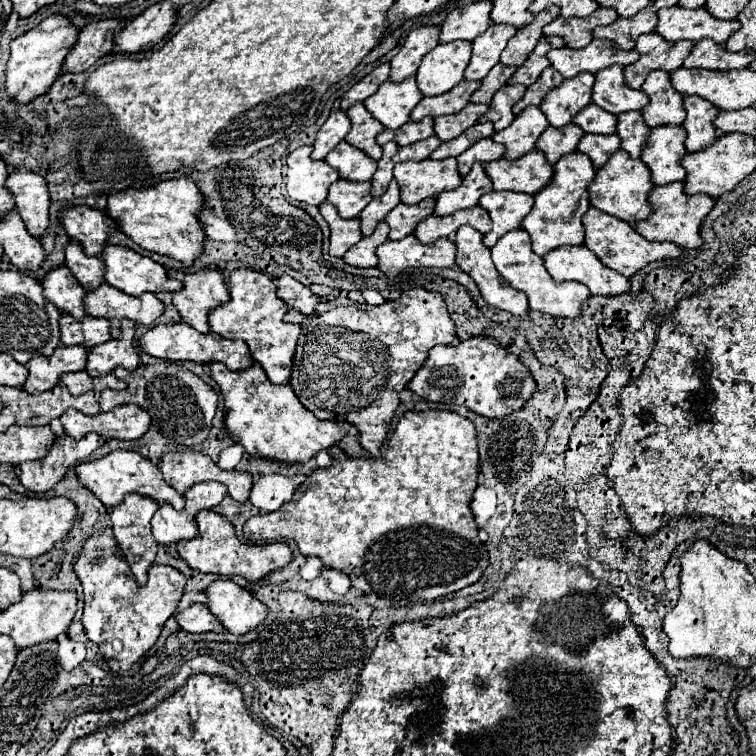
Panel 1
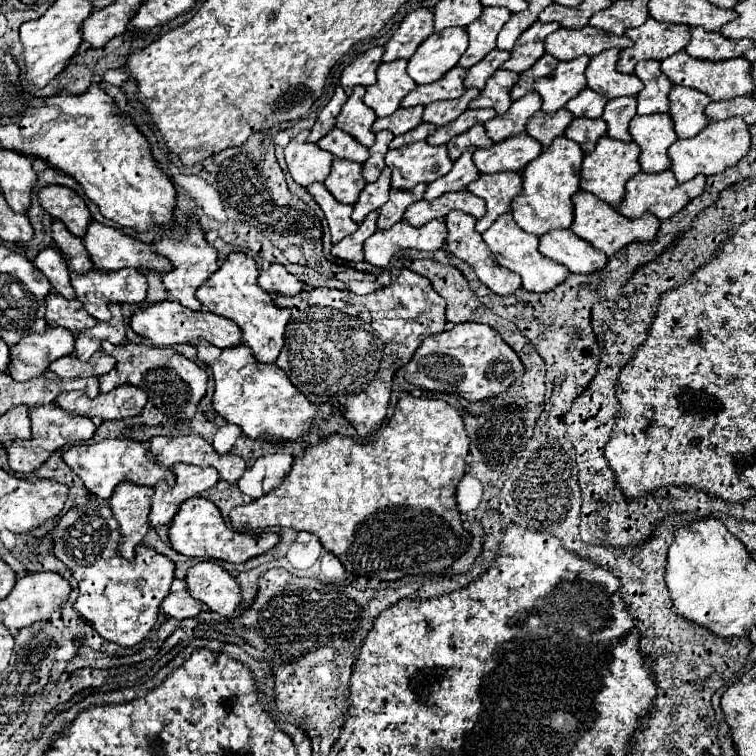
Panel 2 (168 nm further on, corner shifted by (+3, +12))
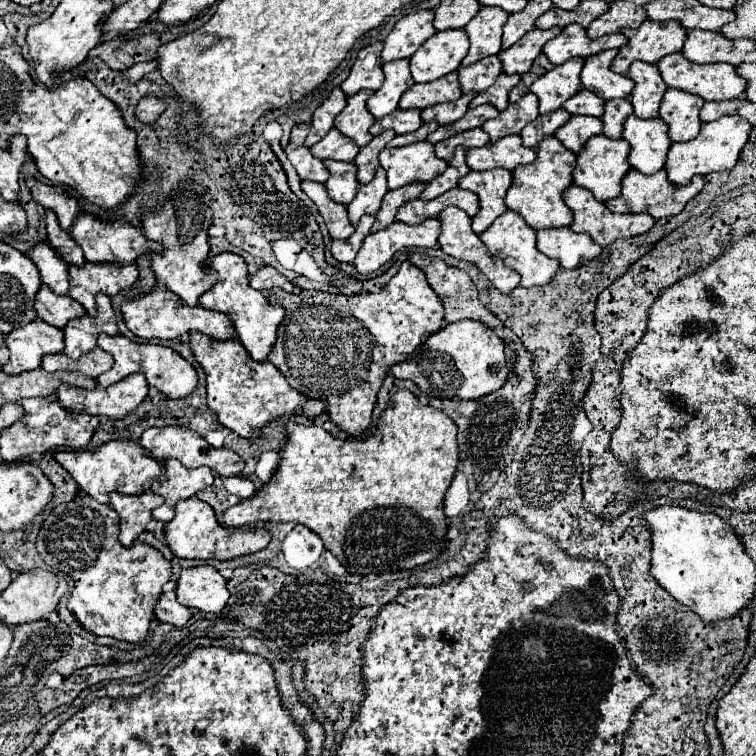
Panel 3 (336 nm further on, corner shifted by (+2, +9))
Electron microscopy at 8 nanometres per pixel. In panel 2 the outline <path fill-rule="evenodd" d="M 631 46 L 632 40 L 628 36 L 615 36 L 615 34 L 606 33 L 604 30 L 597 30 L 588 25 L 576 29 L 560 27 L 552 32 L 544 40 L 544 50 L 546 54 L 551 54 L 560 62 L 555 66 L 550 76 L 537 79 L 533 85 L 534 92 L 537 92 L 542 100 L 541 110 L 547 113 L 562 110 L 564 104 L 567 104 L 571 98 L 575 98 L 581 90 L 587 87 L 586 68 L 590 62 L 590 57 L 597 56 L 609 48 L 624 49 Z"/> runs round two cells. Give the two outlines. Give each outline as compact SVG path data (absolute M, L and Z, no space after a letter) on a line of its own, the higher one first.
M592 26L584 28L560 27L544 40L546 54L560 61L569 61L578 56L597 56L609 48L624 49L632 46L628 36L615 36Z
M578 56L569 61L560 61L550 76L535 81L534 92L542 100L542 108L547 113L562 110L571 98L575 98L587 87L586 68L590 56Z

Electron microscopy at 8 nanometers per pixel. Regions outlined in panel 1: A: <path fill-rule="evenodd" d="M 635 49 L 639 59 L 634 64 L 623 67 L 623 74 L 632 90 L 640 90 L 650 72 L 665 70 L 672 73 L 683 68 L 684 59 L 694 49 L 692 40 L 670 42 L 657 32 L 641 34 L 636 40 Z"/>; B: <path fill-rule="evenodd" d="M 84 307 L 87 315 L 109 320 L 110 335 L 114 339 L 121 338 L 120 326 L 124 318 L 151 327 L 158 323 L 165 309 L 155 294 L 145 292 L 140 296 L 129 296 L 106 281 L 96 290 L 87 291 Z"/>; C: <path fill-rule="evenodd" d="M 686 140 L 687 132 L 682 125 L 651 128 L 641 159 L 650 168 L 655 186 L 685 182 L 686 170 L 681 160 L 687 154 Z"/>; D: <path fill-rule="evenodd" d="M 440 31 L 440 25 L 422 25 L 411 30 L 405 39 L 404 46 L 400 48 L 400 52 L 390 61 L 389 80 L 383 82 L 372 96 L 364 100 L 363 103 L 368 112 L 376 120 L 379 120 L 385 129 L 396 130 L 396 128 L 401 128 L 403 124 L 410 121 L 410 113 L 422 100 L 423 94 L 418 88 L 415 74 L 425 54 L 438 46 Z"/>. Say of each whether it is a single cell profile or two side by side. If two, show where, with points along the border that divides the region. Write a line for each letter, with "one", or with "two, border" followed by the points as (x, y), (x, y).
A: one
B: one
C: one
D: two, border (414, 76), (410, 75), (397, 83), (389, 81)

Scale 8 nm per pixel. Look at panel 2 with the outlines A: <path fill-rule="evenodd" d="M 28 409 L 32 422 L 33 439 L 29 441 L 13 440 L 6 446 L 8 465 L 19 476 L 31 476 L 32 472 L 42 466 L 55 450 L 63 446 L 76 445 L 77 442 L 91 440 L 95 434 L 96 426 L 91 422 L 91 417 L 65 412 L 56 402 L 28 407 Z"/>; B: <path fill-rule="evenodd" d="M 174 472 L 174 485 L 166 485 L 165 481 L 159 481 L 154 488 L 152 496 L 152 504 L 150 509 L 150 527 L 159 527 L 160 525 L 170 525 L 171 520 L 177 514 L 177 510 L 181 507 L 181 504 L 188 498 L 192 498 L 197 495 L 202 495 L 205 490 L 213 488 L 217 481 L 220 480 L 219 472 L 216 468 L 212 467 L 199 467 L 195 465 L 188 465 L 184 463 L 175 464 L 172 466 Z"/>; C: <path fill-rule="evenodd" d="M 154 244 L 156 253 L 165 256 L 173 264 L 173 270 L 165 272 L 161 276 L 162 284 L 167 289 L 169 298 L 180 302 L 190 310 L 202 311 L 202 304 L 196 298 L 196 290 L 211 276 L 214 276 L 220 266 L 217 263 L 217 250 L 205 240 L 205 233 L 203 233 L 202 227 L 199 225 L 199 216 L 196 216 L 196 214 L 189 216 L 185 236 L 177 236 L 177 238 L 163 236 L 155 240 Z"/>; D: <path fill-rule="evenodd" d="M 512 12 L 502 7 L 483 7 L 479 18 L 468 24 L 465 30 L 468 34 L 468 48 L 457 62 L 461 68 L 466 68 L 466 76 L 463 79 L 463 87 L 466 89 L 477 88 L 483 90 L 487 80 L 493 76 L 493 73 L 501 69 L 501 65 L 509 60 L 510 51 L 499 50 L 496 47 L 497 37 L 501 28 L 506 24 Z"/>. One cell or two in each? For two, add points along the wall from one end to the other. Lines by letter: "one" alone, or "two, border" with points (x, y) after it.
A: one
B: one
C: one
D: two, border (496, 47), (481, 58), (467, 69)

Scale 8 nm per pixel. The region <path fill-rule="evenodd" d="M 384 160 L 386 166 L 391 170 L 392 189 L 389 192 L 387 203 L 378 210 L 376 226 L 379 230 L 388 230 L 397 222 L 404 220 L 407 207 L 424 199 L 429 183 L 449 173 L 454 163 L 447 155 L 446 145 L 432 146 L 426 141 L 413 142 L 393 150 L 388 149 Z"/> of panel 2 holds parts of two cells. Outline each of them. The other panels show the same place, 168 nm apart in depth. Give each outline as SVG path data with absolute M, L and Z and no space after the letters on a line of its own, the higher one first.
M426 141L413 142L396 149L388 149L385 156L385 164L391 170L391 186L399 190L409 190L424 182L428 184L445 176L453 167L452 161L447 155L446 145L432 146Z
M421 182L409 190L392 188L389 192L387 203L378 210L377 229L388 230L397 222L404 220L404 213L410 204L424 199L428 184Z

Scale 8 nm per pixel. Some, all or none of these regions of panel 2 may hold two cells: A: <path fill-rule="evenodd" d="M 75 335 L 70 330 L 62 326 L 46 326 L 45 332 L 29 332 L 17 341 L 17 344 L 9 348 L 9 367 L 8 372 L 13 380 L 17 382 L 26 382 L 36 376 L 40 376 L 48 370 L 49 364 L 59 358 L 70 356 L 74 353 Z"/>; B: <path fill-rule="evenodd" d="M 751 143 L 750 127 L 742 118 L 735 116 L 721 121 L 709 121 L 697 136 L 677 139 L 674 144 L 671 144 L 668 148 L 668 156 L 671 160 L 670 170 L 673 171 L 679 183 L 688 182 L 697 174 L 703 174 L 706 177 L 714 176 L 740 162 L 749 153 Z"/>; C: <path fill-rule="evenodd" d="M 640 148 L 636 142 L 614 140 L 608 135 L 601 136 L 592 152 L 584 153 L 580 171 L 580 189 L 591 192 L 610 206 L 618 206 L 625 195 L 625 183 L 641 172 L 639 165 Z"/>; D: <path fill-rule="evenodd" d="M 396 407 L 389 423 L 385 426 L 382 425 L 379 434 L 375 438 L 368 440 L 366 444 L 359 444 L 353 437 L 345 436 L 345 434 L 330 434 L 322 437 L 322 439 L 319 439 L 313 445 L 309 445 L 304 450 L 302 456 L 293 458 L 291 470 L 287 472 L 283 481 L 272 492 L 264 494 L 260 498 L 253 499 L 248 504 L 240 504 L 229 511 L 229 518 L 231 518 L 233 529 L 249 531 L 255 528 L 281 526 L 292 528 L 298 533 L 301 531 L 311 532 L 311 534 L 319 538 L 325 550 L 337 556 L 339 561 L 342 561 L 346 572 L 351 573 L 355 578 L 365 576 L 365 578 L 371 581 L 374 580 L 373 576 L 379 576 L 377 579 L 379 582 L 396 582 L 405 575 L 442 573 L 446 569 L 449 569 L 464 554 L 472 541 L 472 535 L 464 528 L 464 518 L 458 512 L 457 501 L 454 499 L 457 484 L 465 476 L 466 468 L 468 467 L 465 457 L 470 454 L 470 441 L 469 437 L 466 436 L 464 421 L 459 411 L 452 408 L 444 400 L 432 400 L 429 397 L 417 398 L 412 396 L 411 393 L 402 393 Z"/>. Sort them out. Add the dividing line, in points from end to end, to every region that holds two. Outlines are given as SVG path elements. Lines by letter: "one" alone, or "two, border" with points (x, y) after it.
A: one
B: one
C: one
D: one

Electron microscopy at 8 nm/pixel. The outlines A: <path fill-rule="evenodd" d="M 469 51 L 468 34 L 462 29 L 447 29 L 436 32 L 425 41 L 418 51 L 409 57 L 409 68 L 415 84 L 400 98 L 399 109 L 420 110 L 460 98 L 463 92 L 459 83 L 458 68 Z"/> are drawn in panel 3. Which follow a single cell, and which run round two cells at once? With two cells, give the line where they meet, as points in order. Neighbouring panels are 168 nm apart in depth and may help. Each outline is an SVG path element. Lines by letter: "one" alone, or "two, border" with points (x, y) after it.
A: two, border (456, 71), (448, 72), (434, 80), (415, 83)

